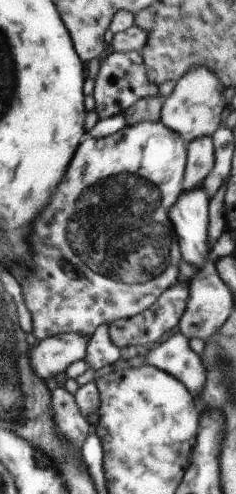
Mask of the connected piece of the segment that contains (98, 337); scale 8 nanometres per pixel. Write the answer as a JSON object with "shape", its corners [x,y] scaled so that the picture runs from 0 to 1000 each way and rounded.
{"shape":[[[458,654],[419,658],[364,696],[356,731],[403,753],[436,753],[500,729],[504,704],[462,686]]]}

